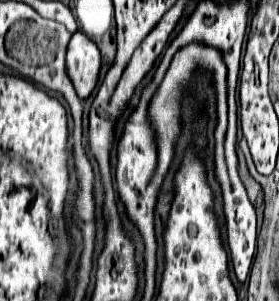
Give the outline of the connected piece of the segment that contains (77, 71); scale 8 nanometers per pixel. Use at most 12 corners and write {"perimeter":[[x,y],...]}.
{"perimeter":[[76,32],[66,64],[78,96],[98,86],[102,56],[96,42]]}

